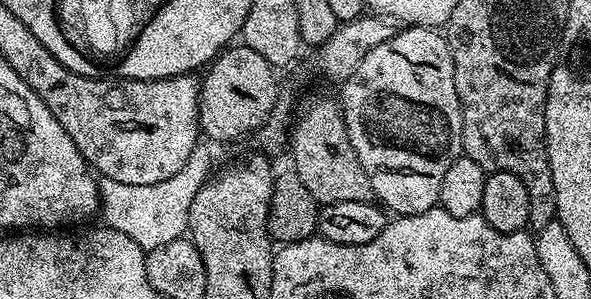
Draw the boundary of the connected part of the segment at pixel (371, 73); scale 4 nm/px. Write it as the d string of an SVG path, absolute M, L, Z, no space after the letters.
M405 26L390 41L382 41L382 45L370 49L362 57L362 65L354 69L349 79L343 80L341 87L344 88L338 94L338 106L344 115L350 145L354 145L362 169L370 177L370 185L374 185L376 199L389 212L396 211L392 213L397 216L426 213L437 206L442 177L446 177L446 169L461 158L464 150L460 98L454 85L454 61L447 38L430 27Z

